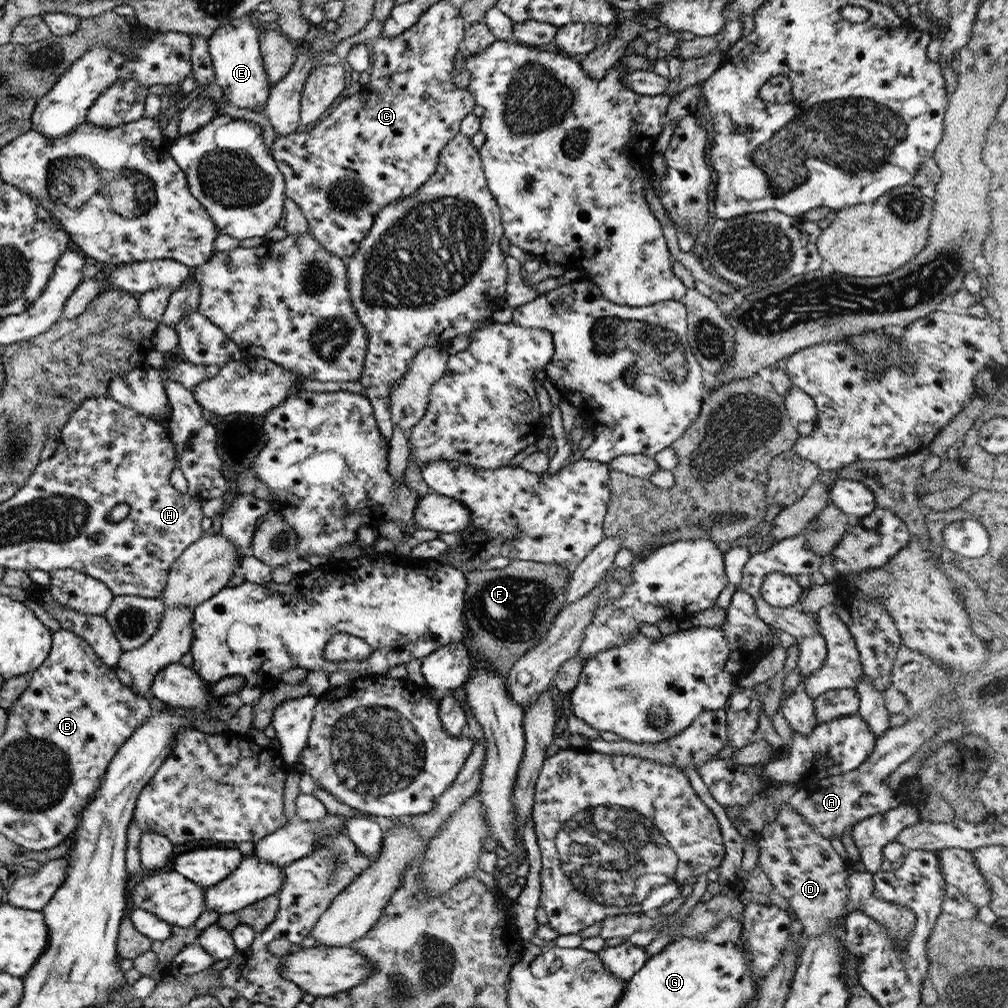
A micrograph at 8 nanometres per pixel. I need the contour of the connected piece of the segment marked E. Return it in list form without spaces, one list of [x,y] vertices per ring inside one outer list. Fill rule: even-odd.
[[[242,17],[219,26],[206,39],[206,43],[213,67],[214,83],[221,88],[226,102],[237,108],[263,110],[264,113],[271,87],[267,84],[268,78],[258,49],[258,30],[250,24],[247,17]]]

